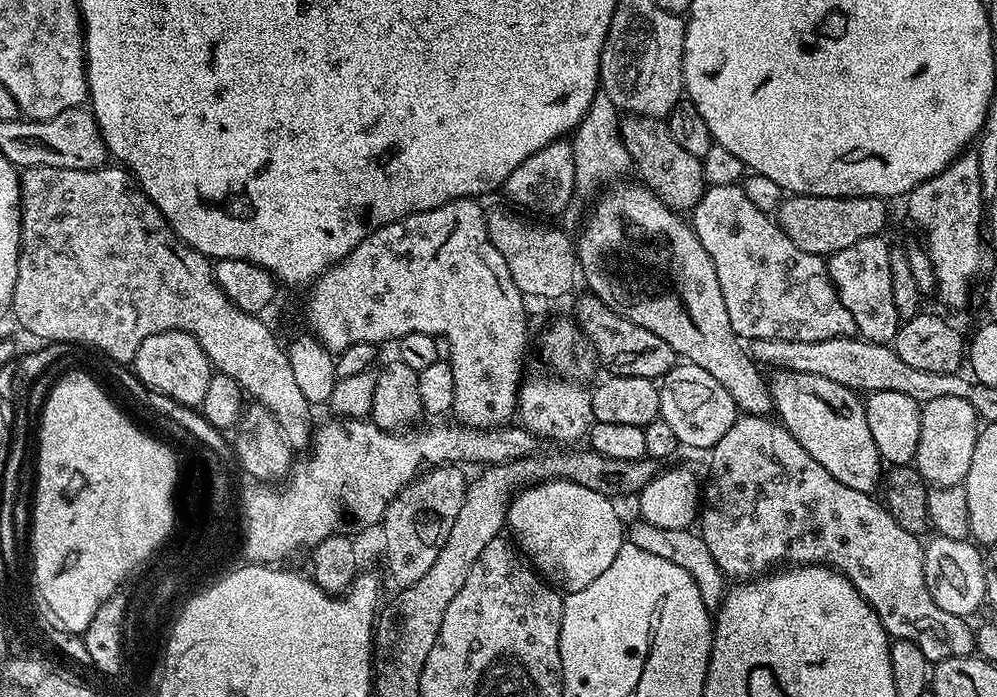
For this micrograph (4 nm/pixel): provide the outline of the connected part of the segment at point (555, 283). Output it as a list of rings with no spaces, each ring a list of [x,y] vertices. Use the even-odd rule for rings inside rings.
[[[504,208],[487,213],[488,233],[490,242],[498,246],[498,254],[502,254],[502,258],[506,258],[506,266],[510,266],[510,278],[514,278],[514,286],[518,286],[518,290],[528,298],[541,296],[544,300],[552,300],[566,295],[578,278],[573,239],[560,229],[548,225],[551,223],[537,222],[525,218],[519,211]]]

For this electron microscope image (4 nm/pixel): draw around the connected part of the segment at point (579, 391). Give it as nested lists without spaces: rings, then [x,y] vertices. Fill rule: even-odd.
[[[556,376],[550,378],[523,383],[517,400],[519,421],[541,439],[548,438],[556,442],[581,441],[591,431],[594,423],[591,391],[577,381]]]

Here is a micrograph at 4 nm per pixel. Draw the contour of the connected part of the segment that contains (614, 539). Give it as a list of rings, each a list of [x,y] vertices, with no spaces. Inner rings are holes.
[[[547,480],[530,488],[521,488],[508,508],[507,527],[515,547],[530,561],[533,569],[561,593],[586,590],[618,558],[618,550],[626,543],[626,524],[620,521],[611,499],[598,490],[586,490],[569,480]]]

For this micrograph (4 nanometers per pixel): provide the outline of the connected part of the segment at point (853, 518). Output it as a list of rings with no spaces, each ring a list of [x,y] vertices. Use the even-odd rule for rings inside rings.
[[[737,415],[734,426],[730,426],[730,430],[726,430],[726,434],[722,434],[719,442],[710,449],[710,456],[712,456],[712,461],[708,464],[708,485],[705,483],[702,488],[702,507],[699,509],[698,531],[706,542],[711,556],[714,557],[714,562],[718,562],[718,566],[724,571],[725,577],[736,582],[748,582],[753,578],[765,575],[777,566],[823,564],[841,572],[866,598],[866,602],[878,614],[885,632],[892,640],[914,642],[914,646],[918,646],[918,650],[922,650],[922,654],[926,654],[929,662],[955,656],[971,656],[976,652],[976,634],[973,625],[968,625],[971,623],[963,616],[955,616],[947,610],[942,610],[942,606],[938,606],[938,602],[934,602],[934,598],[930,598],[930,590],[924,581],[924,544],[921,537],[910,534],[910,530],[902,530],[902,526],[898,526],[896,519],[888,513],[887,508],[875,495],[862,490],[850,490],[850,486],[842,486],[842,482],[838,482],[838,478],[834,478],[834,474],[830,474],[824,467],[818,466],[818,462],[814,458],[810,458],[810,454],[806,454],[806,450],[802,450],[802,446],[798,446],[798,442],[790,434],[790,430],[786,430],[779,419],[773,418],[771,415]]]

